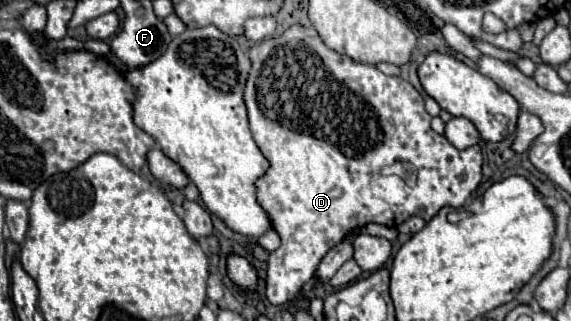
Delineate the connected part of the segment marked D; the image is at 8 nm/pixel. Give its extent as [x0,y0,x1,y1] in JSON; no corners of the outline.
[245,25,483,305]

